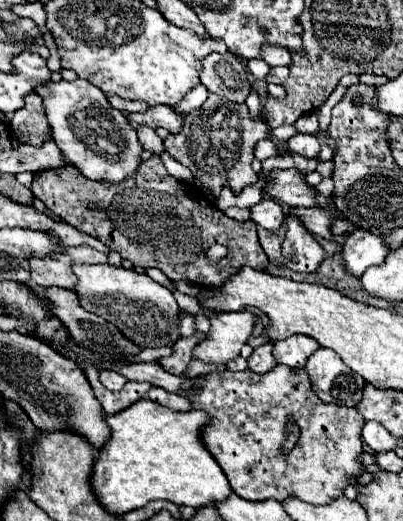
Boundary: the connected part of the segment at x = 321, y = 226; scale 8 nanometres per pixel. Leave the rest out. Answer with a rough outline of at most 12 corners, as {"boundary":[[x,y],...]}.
{"boundary":[[292,207],[300,223],[324,239],[342,243],[330,225],[334,217],[318,207]]}

